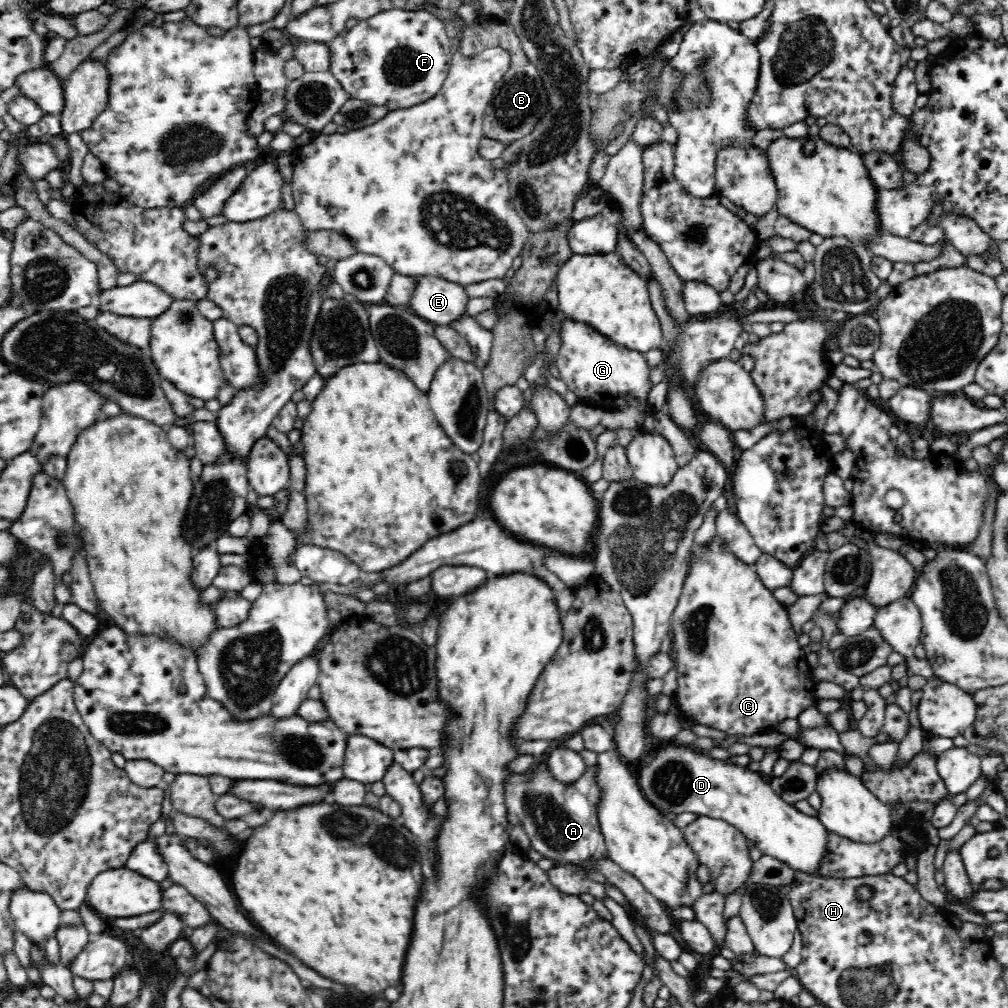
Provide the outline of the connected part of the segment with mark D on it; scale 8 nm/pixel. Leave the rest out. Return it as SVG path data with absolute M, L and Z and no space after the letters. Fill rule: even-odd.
M670 741L639 770L637 781L646 800L663 814L690 812L725 820L754 842L765 858L778 859L795 871L817 874L826 854L830 832L822 821L786 803L774 792L769 780L747 766L716 760L702 750Z

